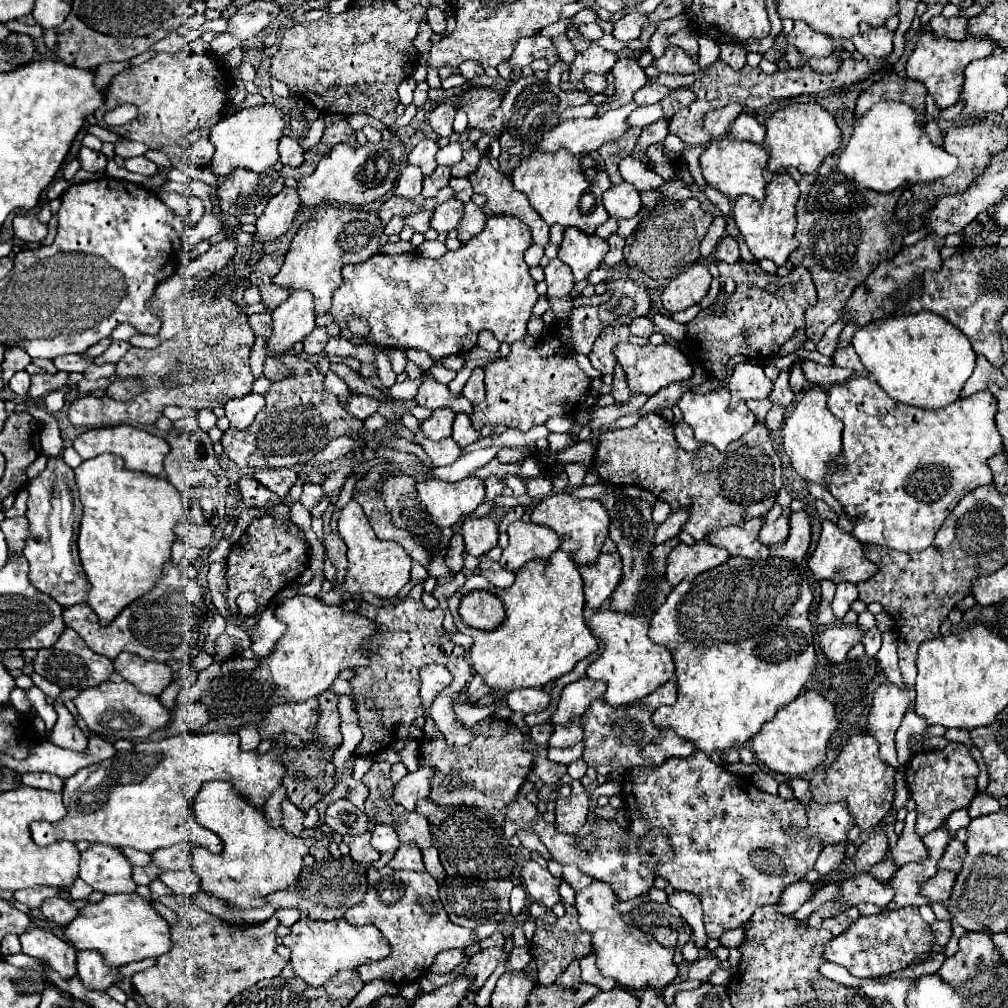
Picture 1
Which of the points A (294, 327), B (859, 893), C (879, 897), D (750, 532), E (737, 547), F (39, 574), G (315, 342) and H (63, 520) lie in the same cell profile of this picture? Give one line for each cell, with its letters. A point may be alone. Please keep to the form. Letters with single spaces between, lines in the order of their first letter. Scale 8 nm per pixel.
A
B C
D E
F H
G

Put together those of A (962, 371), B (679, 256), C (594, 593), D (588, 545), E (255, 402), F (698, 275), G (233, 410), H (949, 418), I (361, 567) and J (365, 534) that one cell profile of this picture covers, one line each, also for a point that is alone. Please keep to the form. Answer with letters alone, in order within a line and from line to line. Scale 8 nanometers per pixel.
A
B
C
D
E G
F
H
I J

